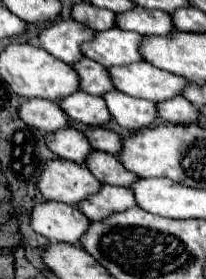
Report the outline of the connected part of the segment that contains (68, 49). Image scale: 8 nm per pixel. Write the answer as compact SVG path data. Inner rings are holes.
M73 19L55 21L49 27L39 31L39 41L47 53L71 65L83 57L79 55L79 45L83 41L89 41L93 33L95 33L93 29L87 29L87 25L77 23Z

